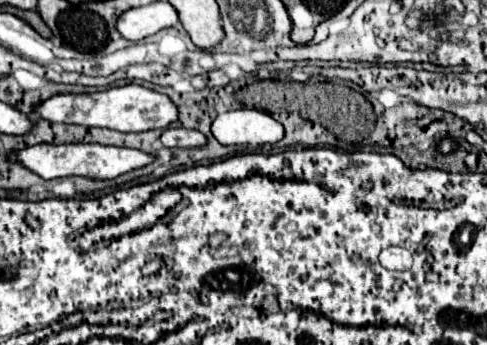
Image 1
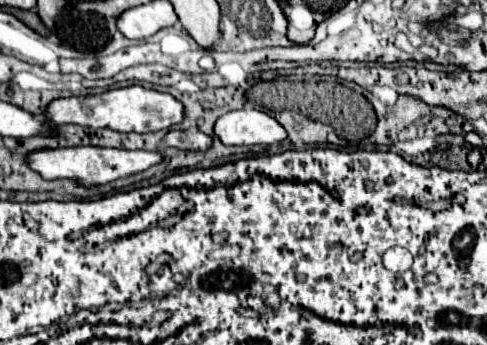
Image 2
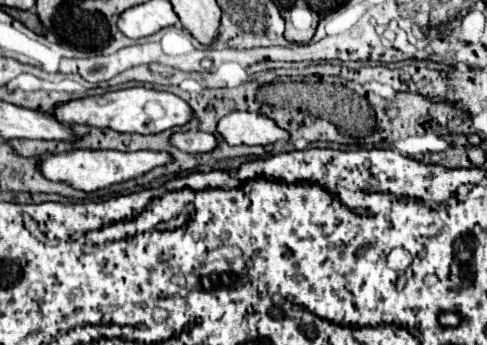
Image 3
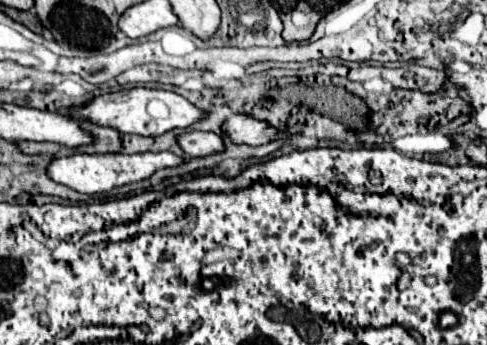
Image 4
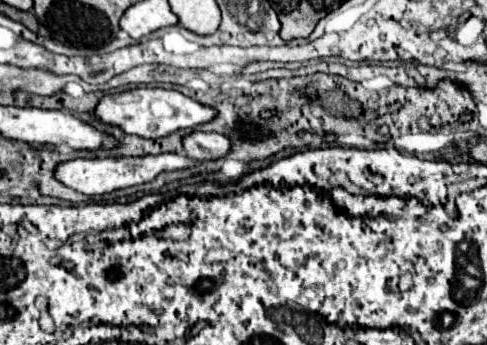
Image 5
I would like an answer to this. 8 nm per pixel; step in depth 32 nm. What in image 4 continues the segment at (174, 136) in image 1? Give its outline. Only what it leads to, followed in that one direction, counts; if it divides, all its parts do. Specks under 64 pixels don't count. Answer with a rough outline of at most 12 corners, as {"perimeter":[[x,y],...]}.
{"perimeter":[[190,130],[180,134],[178,146],[188,156],[222,150],[222,136]]}

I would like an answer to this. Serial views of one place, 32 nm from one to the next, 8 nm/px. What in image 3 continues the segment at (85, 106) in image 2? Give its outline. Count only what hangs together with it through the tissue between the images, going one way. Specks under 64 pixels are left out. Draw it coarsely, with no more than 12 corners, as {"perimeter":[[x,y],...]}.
{"perimeter":[[144,86],[56,104],[64,124],[156,134],[188,104]]}

